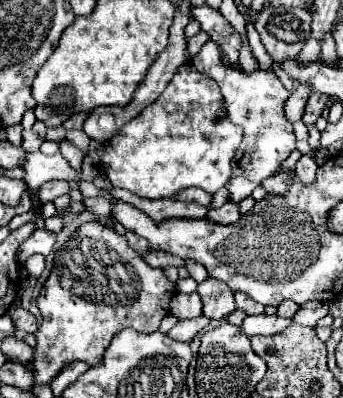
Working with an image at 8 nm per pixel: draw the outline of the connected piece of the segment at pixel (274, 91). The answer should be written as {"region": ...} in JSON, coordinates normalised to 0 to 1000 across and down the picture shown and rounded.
{"region":[[[612,103],[595,108],[589,123],[566,138],[560,163],[583,183],[618,193],[636,209],[671,309],[700,314],[711,324],[706,359],[688,374],[688,389],[676,405],[676,450],[659,465],[671,480],[671,500],[700,510],[706,500],[735,490],[735,480],[758,470],[770,450],[810,435],[822,410],[845,394],[851,374],[863,369],[851,309],[828,294],[828,259],[845,234],[799,183],[746,178],[723,188],[723,183],[706,183],[688,163],[659,163],[641,123]]]}

